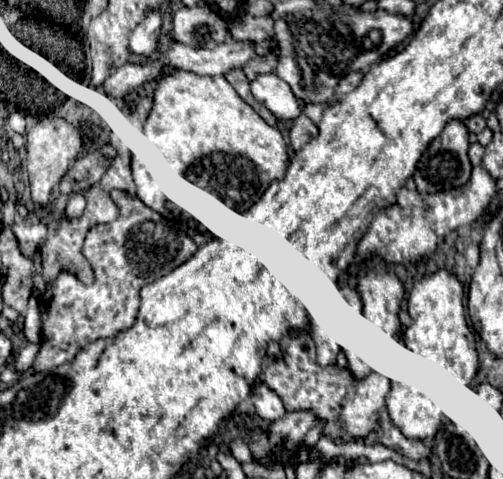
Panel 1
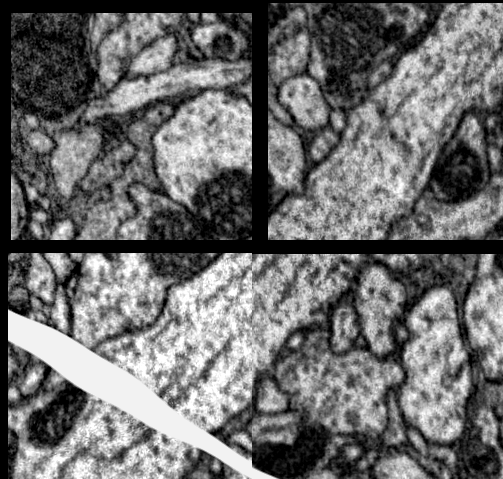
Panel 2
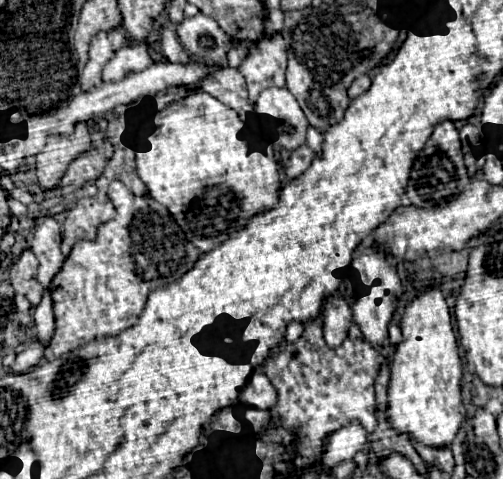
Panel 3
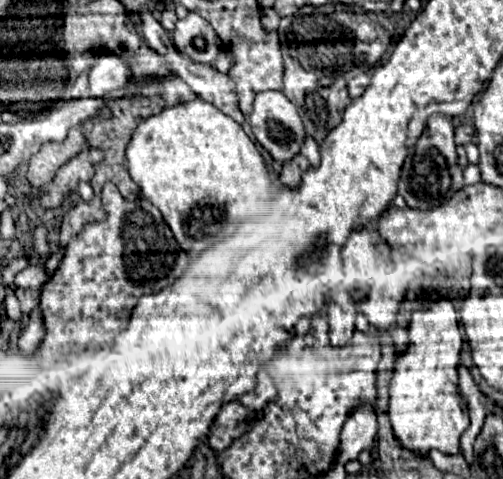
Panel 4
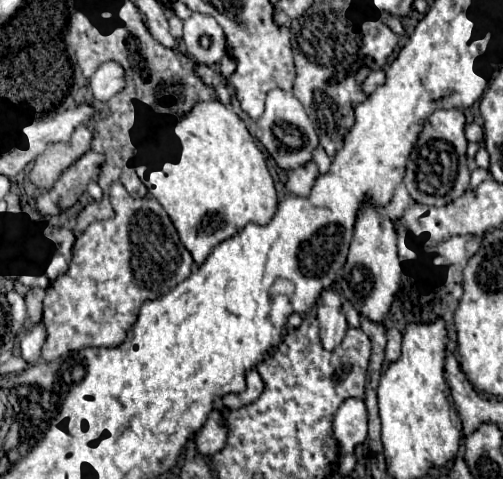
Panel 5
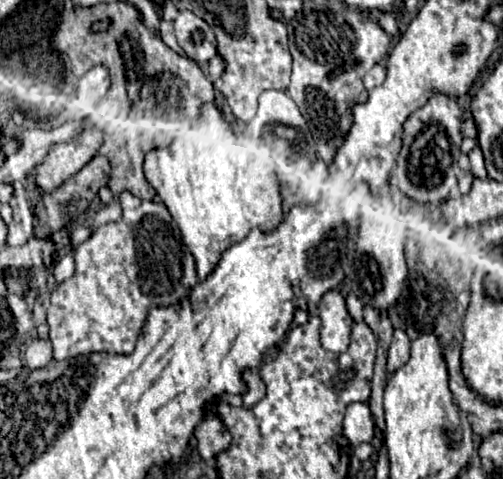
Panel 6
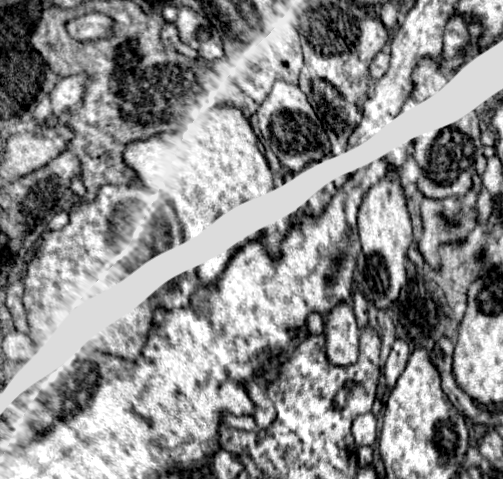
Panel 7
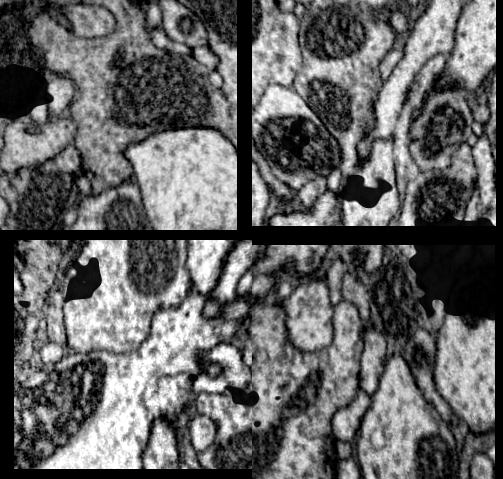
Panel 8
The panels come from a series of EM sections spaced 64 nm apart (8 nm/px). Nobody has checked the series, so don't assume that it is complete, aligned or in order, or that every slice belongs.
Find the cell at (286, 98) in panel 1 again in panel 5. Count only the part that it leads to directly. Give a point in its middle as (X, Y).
(286, 130)

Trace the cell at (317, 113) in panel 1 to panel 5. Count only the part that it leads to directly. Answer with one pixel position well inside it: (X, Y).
(320, 157)

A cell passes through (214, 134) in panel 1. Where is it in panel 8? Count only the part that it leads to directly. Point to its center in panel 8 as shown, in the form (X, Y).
(195, 183)

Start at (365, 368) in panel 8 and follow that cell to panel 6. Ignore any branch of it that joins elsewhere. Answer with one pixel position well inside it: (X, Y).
(398, 356)

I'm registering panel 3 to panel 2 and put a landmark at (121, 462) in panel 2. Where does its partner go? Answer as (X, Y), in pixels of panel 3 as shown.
(123, 434)

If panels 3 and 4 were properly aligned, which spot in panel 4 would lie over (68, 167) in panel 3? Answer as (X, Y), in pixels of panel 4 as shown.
(61, 169)

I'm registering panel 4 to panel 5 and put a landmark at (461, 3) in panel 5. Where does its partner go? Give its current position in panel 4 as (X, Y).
(454, 5)

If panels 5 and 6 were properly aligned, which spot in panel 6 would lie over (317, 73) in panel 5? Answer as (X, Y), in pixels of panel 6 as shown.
(309, 70)

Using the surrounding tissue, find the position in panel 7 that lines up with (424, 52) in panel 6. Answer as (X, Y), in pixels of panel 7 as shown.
(420, 40)

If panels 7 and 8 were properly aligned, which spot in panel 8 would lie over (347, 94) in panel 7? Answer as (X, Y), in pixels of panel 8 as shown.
(350, 96)

